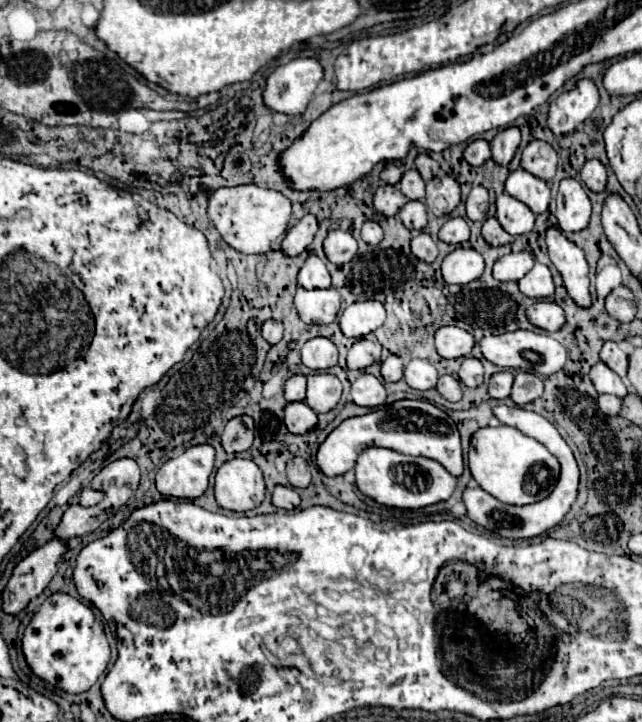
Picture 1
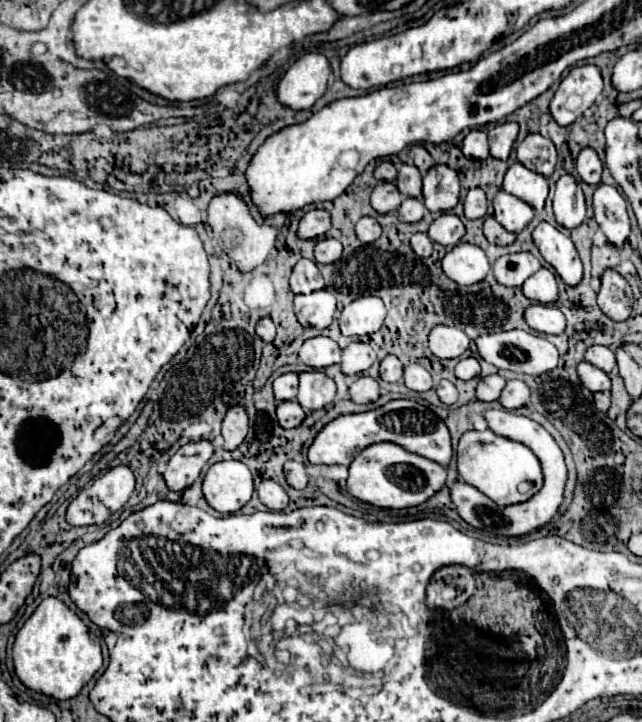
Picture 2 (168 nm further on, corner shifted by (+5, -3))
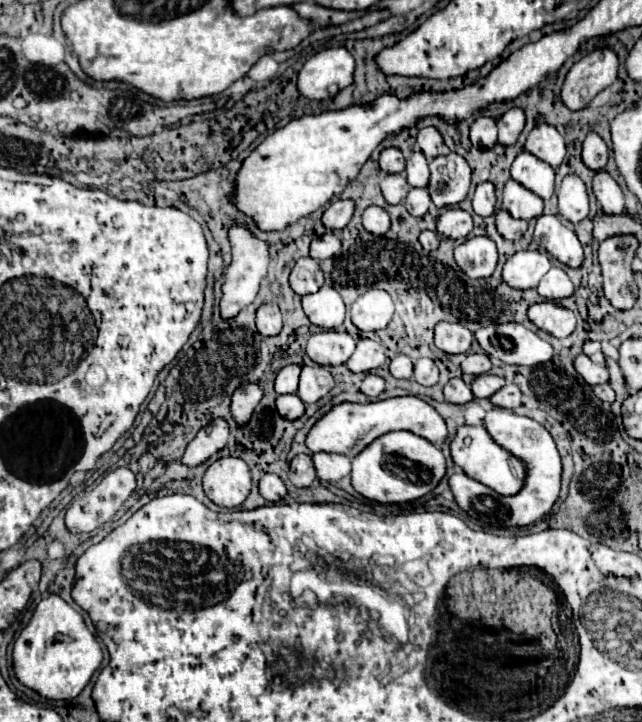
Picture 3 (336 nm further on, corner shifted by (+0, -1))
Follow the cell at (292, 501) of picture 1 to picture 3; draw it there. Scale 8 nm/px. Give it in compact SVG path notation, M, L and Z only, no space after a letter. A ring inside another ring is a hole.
M264 474L260 478L260 494L270 502L280 502L286 496L286 486L278 474Z

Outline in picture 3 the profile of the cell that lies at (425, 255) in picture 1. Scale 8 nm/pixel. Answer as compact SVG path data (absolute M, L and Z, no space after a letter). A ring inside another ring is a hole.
M424 230L420 234L420 244L426 248L426 250L436 250L440 240L438 240L438 234L436 232L430 232L430 230Z

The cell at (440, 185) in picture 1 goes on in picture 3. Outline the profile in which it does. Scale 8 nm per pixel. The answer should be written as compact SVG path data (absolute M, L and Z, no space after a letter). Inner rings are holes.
M450 152L430 162L428 192L438 208L460 204L470 190L470 166L468 162Z

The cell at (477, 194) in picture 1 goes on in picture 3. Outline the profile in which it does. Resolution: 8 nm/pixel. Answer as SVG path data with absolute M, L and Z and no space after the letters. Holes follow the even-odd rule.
M482 182L482 184L476 186L474 198L472 198L472 206L474 206L474 212L478 216L490 216L490 214L494 214L496 194L494 194L494 184L492 182Z

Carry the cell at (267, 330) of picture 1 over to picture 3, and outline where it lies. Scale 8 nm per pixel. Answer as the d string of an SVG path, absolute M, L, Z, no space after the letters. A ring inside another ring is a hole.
M262 304L258 308L256 328L262 336L276 336L282 330L282 316L276 304Z

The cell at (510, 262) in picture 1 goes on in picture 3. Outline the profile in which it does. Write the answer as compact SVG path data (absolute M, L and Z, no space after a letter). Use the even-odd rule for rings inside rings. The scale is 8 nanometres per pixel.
M516 252L504 264L504 282L518 290L536 288L540 278L552 268L550 260L542 252Z

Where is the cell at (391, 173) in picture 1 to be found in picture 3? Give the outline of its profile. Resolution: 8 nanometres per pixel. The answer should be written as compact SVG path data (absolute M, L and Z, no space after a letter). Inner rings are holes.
M384 148L380 152L380 168L386 174L394 174L394 172L404 172L406 168L406 160L404 154L398 148Z

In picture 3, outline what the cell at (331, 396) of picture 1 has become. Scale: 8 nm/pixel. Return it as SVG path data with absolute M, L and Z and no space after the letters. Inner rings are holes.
M302 366L300 386L298 386L298 396L302 402L306 404L318 402L332 388L334 388L334 378L324 366L314 366L314 368Z

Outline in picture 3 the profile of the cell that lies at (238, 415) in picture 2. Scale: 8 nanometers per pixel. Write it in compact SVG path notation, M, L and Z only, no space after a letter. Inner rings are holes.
M248 382L240 388L236 388L234 396L232 396L232 414L236 420L240 420L240 424L244 424L244 420L248 420L248 416L252 416L256 404L262 400L262 388L254 382Z

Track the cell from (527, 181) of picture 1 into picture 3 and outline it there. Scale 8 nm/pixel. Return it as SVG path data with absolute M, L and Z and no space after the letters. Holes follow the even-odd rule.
M526 150L516 156L512 164L512 178L546 202L554 194L554 168Z

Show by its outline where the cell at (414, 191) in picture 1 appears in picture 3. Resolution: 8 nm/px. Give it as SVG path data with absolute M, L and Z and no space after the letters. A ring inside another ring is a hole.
M414 148L408 164L406 164L406 174L408 174L408 184L424 188L428 184L428 160L422 154L420 148Z

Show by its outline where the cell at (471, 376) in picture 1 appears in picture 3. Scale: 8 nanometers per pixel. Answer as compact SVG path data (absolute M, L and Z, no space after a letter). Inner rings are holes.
M468 354L466 360L462 362L462 370L472 376L486 374L486 372L490 372L490 368L492 368L492 364L486 354Z

